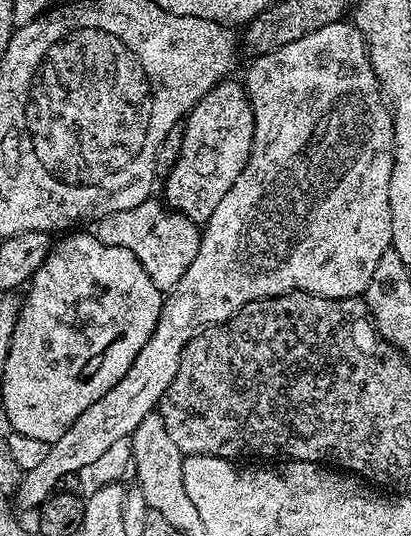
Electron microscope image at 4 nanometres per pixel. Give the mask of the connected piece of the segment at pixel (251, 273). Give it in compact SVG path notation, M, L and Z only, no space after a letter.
M343 19L336 23L328 23L328 27L320 27L320 31L312 31L312 35L304 35L304 39L296 39L296 43L288 43L271 53L259 53L253 58L254 61L246 69L244 84L246 94L250 100L250 106L254 112L254 138L252 139L252 151L248 155L248 163L244 171L240 171L240 179L232 183L228 195L220 199L216 211L204 222L204 228L200 233L198 242L198 254L192 261L192 267L176 283L176 287L165 294L160 319L144 347L140 347L140 355L128 367L128 375L108 391L108 395L100 395L60 439L52 442L48 455L36 467L25 470L22 474L22 482L18 484L16 498L22 509L37 510L39 505L45 503L50 494L59 488L62 477L77 475L82 467L88 463L95 462L100 455L112 446L112 443L130 437L136 427L140 427L140 419L144 419L149 413L155 412L159 401L162 400L164 391L168 391L168 383L176 379L176 367L180 367L180 355L182 349L203 329L209 325L219 325L228 320L240 307L244 307L253 301L259 301L265 297L275 297L285 293L311 293L312 295L324 295L328 299L340 299L341 297L362 297L365 294L368 283L372 279L372 271L376 271L376 263L380 263L380 255L391 248L392 239L392 207L390 206L390 184L392 183L392 167L394 166L394 114L390 112L389 104L382 96L382 85L376 79L372 71L372 63L368 59L368 51L364 39L358 28L349 20Z

